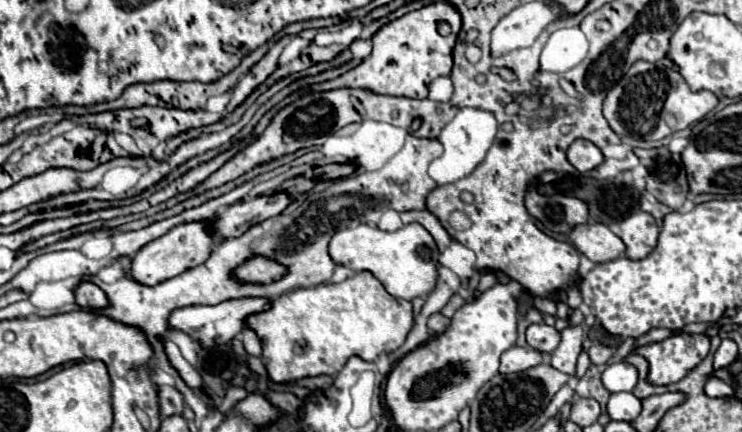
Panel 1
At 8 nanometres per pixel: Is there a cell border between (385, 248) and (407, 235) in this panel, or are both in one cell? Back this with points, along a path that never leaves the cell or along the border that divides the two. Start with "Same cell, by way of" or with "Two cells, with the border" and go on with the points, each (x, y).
Same cell, by way of (396, 240)

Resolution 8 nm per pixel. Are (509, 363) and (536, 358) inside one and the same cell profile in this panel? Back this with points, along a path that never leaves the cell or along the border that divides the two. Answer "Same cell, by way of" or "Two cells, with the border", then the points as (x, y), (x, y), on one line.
Same cell, by way of (520, 357)

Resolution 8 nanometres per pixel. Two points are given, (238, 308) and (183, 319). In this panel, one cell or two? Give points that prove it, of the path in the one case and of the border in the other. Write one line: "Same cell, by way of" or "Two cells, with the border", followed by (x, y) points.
Same cell, by way of (211, 315)

